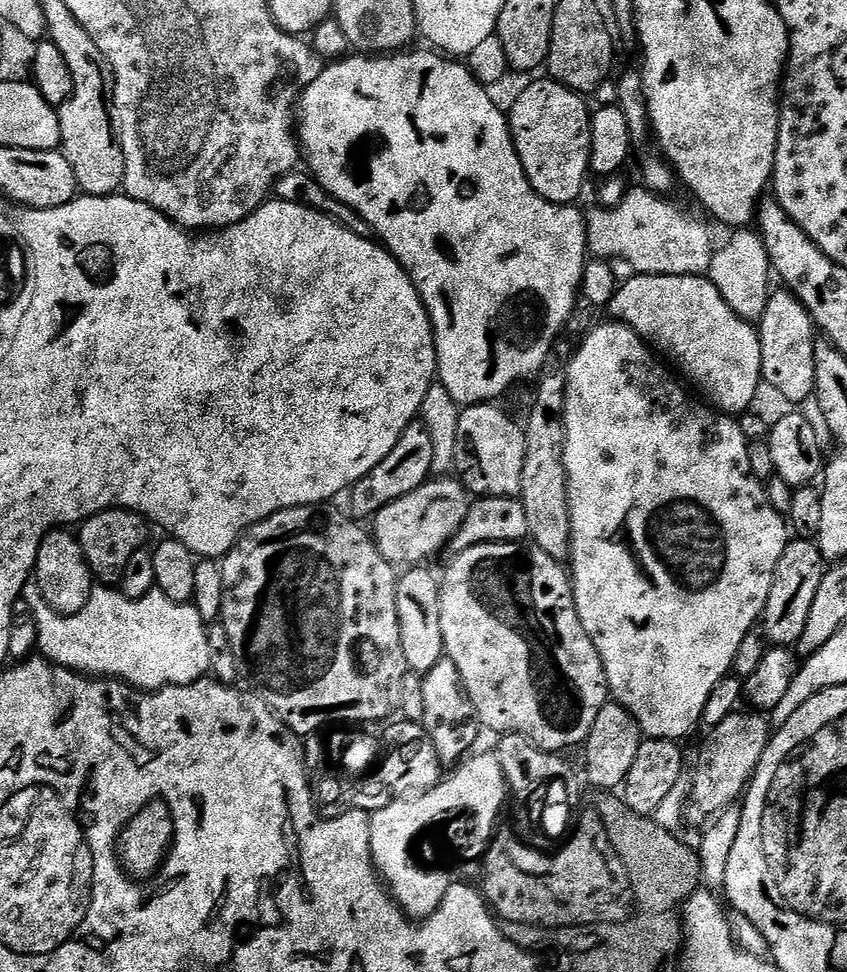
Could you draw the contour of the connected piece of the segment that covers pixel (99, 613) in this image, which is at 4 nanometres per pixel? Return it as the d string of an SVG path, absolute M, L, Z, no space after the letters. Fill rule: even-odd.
M96 586L93 587L90 598L86 602L86 606L82 606L82 610L78 610L78 614L73 616L62 616L58 612L53 612L47 606L40 606L36 612L36 624L40 627L40 648L45 657L51 663L61 664L63 668L70 668L73 672L87 674L93 678L111 678L113 680L122 680L126 684L131 684L137 690L159 690L168 688L171 684L193 684L195 680L207 677L209 675L208 667L212 664L212 648L208 645L208 632L206 622L200 617L200 611L196 608L195 603L179 604L178 602L170 602L170 598L166 598L166 594L158 591L147 592L142 598L137 600L128 600L112 586Z

